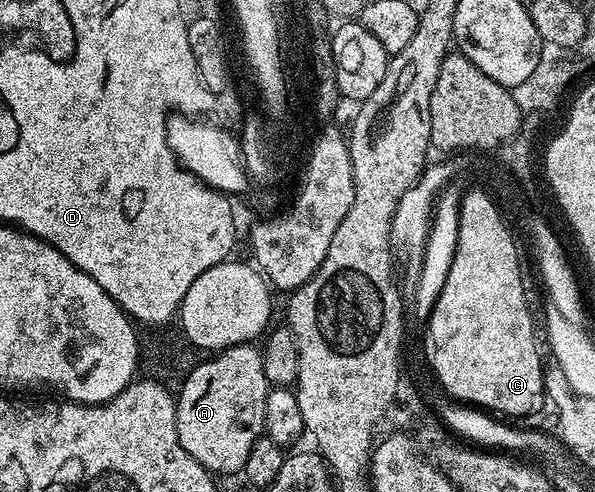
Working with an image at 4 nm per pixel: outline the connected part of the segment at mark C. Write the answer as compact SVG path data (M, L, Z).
M465 195L462 202L464 205L460 208L460 218L458 217L456 224L456 253L453 254L448 276L430 317L436 335L436 345L432 347L430 355L432 368L440 379L439 387L450 390L457 401L467 402L505 417L528 416L546 400L546 368L544 364L540 365L541 349L534 338L533 313L528 312L529 297L523 290L518 245L512 241L514 232L511 227L500 228L500 220L496 220L496 212L492 212L492 204L488 204L484 196Z

